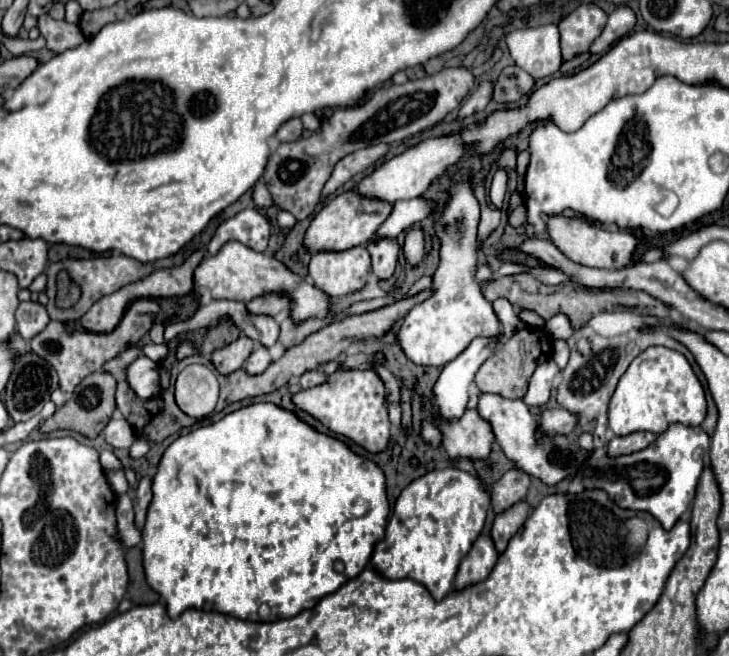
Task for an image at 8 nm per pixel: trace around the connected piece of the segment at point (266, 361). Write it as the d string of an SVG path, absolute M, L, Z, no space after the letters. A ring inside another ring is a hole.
M257 345L255 351L249 355L249 359L243 363L243 369L247 375L261 375L271 365L271 357L263 345Z

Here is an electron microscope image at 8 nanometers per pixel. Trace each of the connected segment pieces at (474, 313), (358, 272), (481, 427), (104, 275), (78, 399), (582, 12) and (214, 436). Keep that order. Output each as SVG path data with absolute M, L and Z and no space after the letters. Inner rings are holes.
M461 171L455 177L455 187L451 189L451 201L445 209L441 209L441 215L435 219L435 229L437 229L437 237L443 241L441 245L441 265L433 275L433 295L415 305L407 317L403 319L403 325L399 329L399 343L405 351L405 355L417 363L417 365L435 365L435 367L443 367L449 361L453 361L459 353L463 353L469 343L475 337L487 337L487 339L495 339L501 337L501 321L493 309L493 305L489 301L483 299L481 295L481 283L473 279L473 273L477 269L477 223L479 223L479 201L475 199L473 191L469 189L469 185L465 183L465 171Z
M353 247L339 253L319 253L311 257L309 275L327 295L341 297L361 291L367 283L371 257L365 247Z
M467 409L459 423L441 425L443 447L451 459L471 459L487 461L491 447L495 443L493 427L487 419L479 415L477 409Z
M111 255L111 257L91 257L91 259L69 259L69 261L61 261L61 263L51 263L49 269L47 269L47 295L49 295L49 303L47 303L47 311L49 311L49 317L51 319L57 319L57 321L73 321L73 319L79 319L83 317L91 305L95 301L99 301L101 297L105 295L111 295L113 291L119 291L123 285L129 285L129 283L135 283L135 281L141 281L145 277L149 277L153 271L157 269L165 269L165 267L173 267L175 259L169 257L169 259L161 259L161 261L155 261L155 263L141 263L133 257L127 257L127 255ZM61 269L67 269L71 279L81 287L81 299L71 307L71 309L59 309L55 307L55 293L57 293L57 285L55 285L55 277Z
M97 371L97 373L89 375L87 379L83 379L83 381L77 385L77 389L73 391L71 399L69 399L63 407L59 407L53 417L49 417L49 419L43 423L41 431L43 431L43 433L51 433L51 431L55 431L55 429L73 429L73 431L79 431L79 433L85 435L85 437L95 439L95 437L103 431L103 427L109 423L113 411L117 409L115 389L117 389L117 381L113 379L111 373L107 373L107 371Z
M595 5L577 7L567 19L559 23L563 61L573 59L581 51L587 51L591 41L603 31L607 15Z
M253 403L241 407L239 411L225 415L217 423L181 435L165 449L157 473L153 475L153 501L149 505L147 521L143 527L143 565L147 583L165 599L171 619L177 619L185 609L203 609L235 615L237 619L259 621L257 609L261 603L267 603L271 607L271 621L295 617L301 611L315 607L323 597L335 593L343 583L347 583L367 567L375 543L383 537L391 511L385 487L387 477L375 461L357 455L345 441L319 433L309 423L297 419L295 411L277 407L273 403Z

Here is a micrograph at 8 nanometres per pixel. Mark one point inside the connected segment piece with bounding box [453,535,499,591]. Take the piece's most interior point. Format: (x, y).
(480, 561)

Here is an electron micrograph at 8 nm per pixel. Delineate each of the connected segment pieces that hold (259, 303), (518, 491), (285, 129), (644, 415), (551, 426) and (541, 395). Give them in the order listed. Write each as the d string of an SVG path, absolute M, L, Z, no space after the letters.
M263 295L247 303L247 311L253 315L269 315L275 317L279 311L287 311L289 301L279 295Z
M519 469L507 471L497 483L493 483L489 487L489 493L491 493L491 505L495 515L519 503L525 497L527 487L529 487L529 475Z
M293 117L293 119L289 119L289 121L285 121L279 129L277 129L277 133L275 133L275 137L279 139L279 141L295 141L295 139L299 139L303 135L303 125L301 125L301 119L299 117Z
M649 347L633 359L629 369L619 379L609 403L609 429L615 435L629 435L635 431L651 431L659 435L673 423L699 427L705 415L705 391L687 359L667 347Z
M555 407L555 409L547 409L541 413L539 417L539 423L541 427L553 435L553 433L563 433L563 435L569 435L575 425L577 425L577 413L569 411L569 409L563 409L563 407Z
M545 361L543 365L539 365L529 381L529 391L523 397L523 401L527 405L545 405L551 397L551 383L553 377L559 373L559 367L555 365L555 361Z

